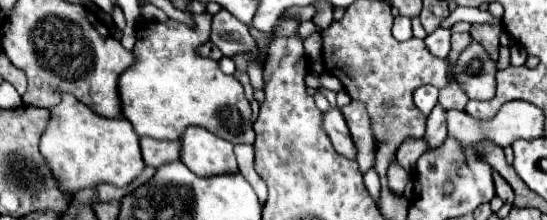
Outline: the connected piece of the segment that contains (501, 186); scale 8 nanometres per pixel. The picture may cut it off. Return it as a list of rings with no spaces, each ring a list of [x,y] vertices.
[[[494,172],[492,176],[494,176],[494,186],[496,186],[496,196],[500,196],[506,204],[512,204],[512,200],[514,200],[514,192],[512,192],[510,184],[508,184],[498,172]]]

